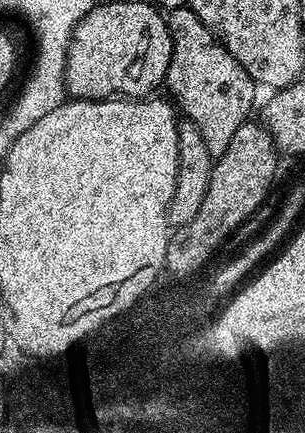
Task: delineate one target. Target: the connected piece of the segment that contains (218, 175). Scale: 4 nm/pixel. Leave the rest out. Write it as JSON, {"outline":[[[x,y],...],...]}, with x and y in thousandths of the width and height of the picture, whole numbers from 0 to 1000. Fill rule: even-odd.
{"outline":[[[813,282],[777,291],[764,319],[751,319],[738,356],[702,372],[659,485],[633,494],[633,513],[557,538],[541,612],[551,630],[561,626],[574,637],[626,637],[689,605],[692,589],[741,559],[744,543],[777,533],[859,476],[902,416],[911,365],[895,319],[859,284]]]}

